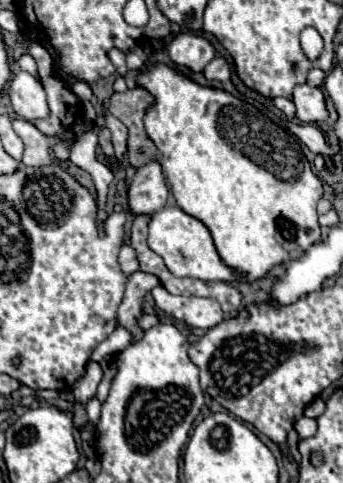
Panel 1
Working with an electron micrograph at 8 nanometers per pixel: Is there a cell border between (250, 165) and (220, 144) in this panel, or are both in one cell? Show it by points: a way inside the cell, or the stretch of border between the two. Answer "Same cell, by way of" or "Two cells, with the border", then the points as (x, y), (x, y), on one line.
Same cell, by way of (233, 161)

